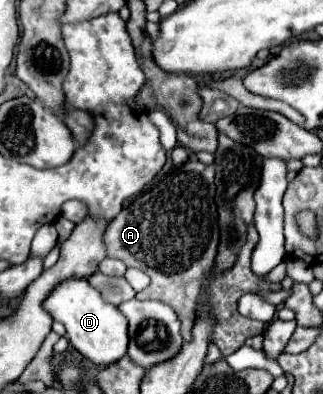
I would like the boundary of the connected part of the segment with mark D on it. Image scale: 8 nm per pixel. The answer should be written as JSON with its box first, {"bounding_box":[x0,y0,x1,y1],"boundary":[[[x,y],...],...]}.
{"bounding_box":[45,277,127,365],"boundary":[[[69,277],[55,285],[55,289],[45,299],[45,309],[67,329],[67,339],[71,345],[87,359],[97,365],[111,365],[127,353],[127,325],[125,315],[111,303],[107,303],[101,293],[87,283],[83,277]]]}

